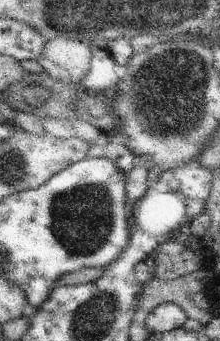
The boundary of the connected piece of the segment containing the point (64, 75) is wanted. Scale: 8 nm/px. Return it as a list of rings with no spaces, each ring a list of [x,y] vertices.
[[[65,39],[50,41],[38,61],[53,79],[62,84],[82,83],[91,73],[94,51],[84,40]]]

